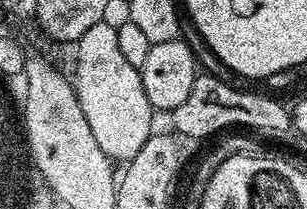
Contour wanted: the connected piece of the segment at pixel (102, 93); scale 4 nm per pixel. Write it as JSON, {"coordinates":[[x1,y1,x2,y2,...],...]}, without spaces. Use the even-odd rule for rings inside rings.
{"coordinates":[[103,21,92,25,92,29,88,29,84,33,84,37,80,37,76,44,76,50,78,50,78,56,74,59,74,75,72,71,72,82,74,84,74,92,76,97,80,101,80,109,84,109,84,117,88,117,88,125,92,129,92,137,96,137,96,145,100,145,100,149,104,149,104,153,111,159,111,161,129,161,136,153,140,153,140,145,144,145,144,141,148,141,152,134,152,128,150,126,154,123,156,118,156,112,151,107,148,101,148,93,144,93,144,85,142,84,142,72,139,68,128,65,128,60,120,53,120,41,118,40,118,28,110,21]]}

